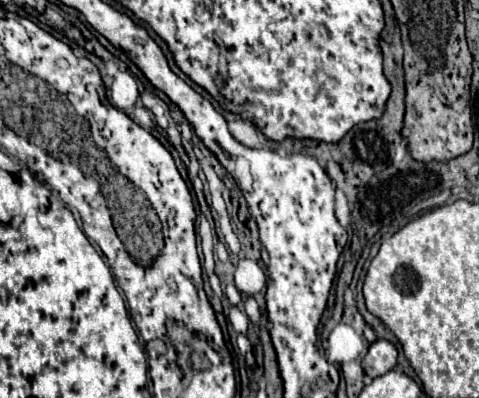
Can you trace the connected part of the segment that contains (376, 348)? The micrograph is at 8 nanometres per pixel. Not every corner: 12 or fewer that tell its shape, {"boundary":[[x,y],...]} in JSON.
{"boundary":[[376,340],[362,360],[370,378],[396,366],[392,342]]}

